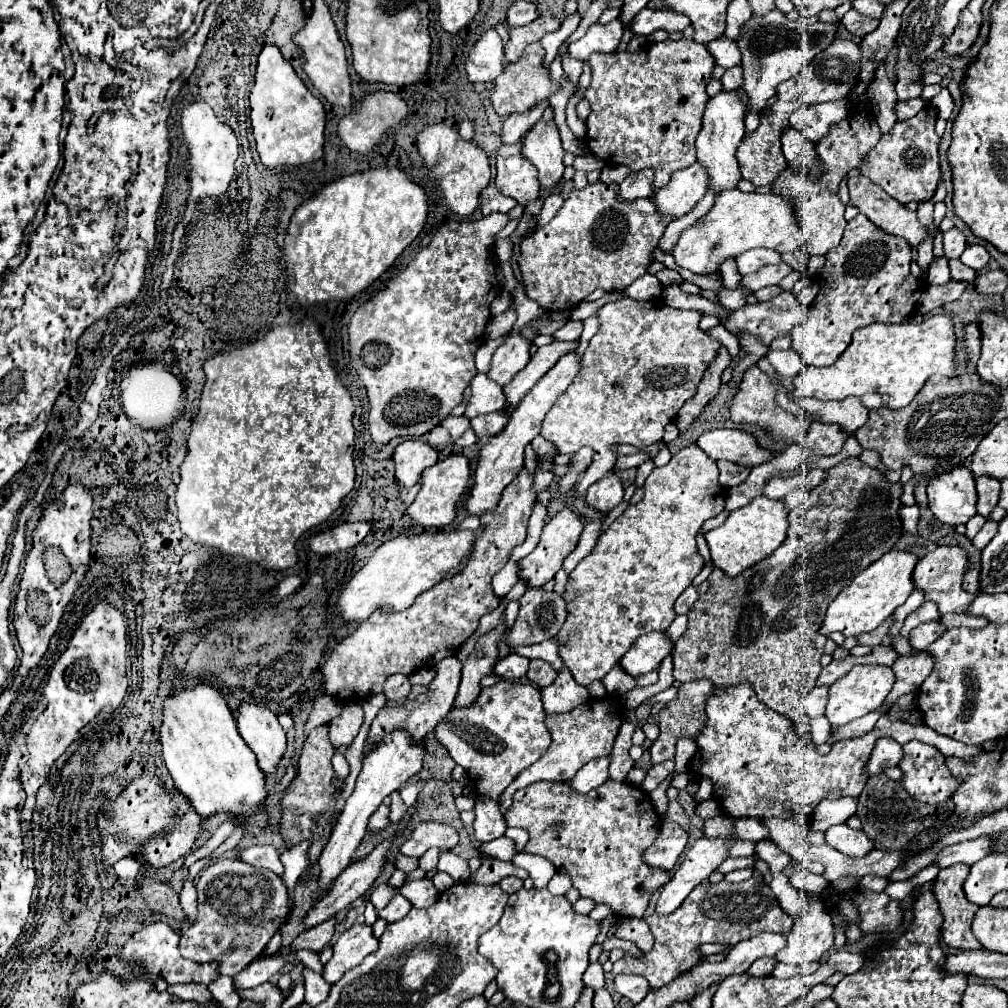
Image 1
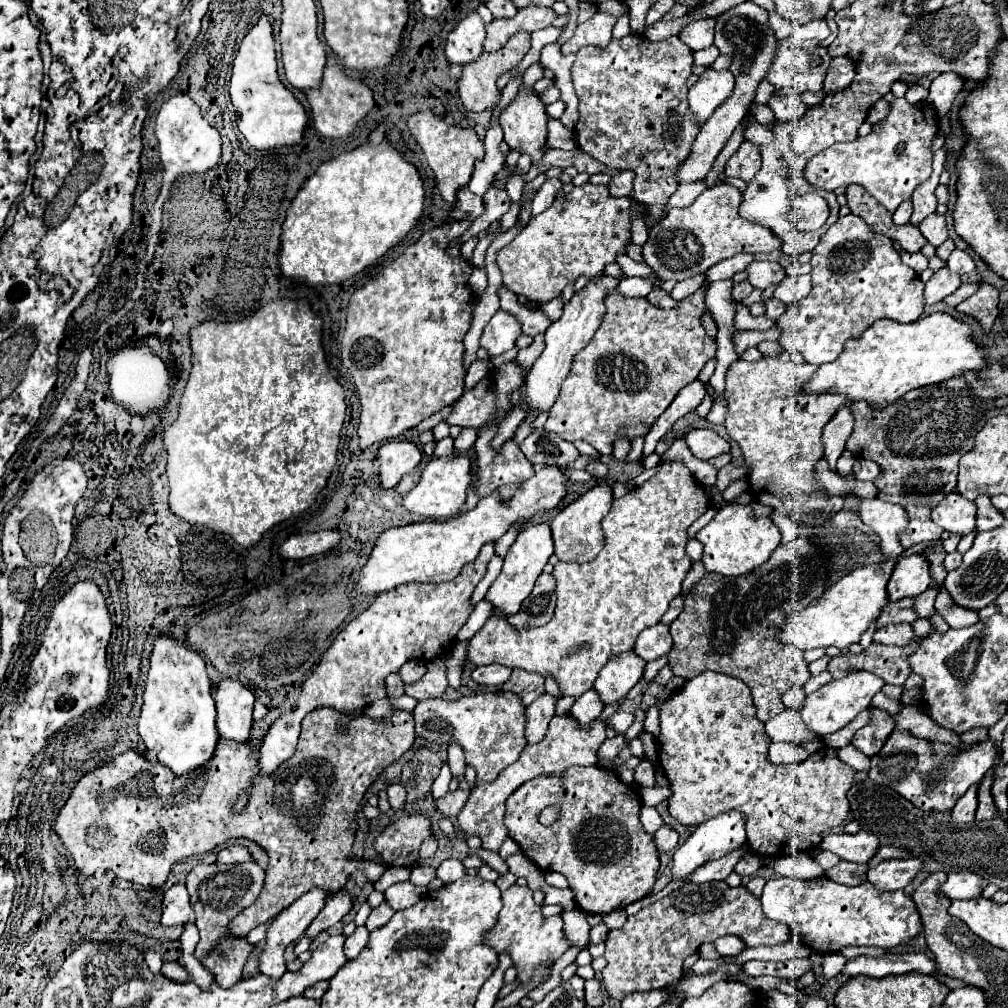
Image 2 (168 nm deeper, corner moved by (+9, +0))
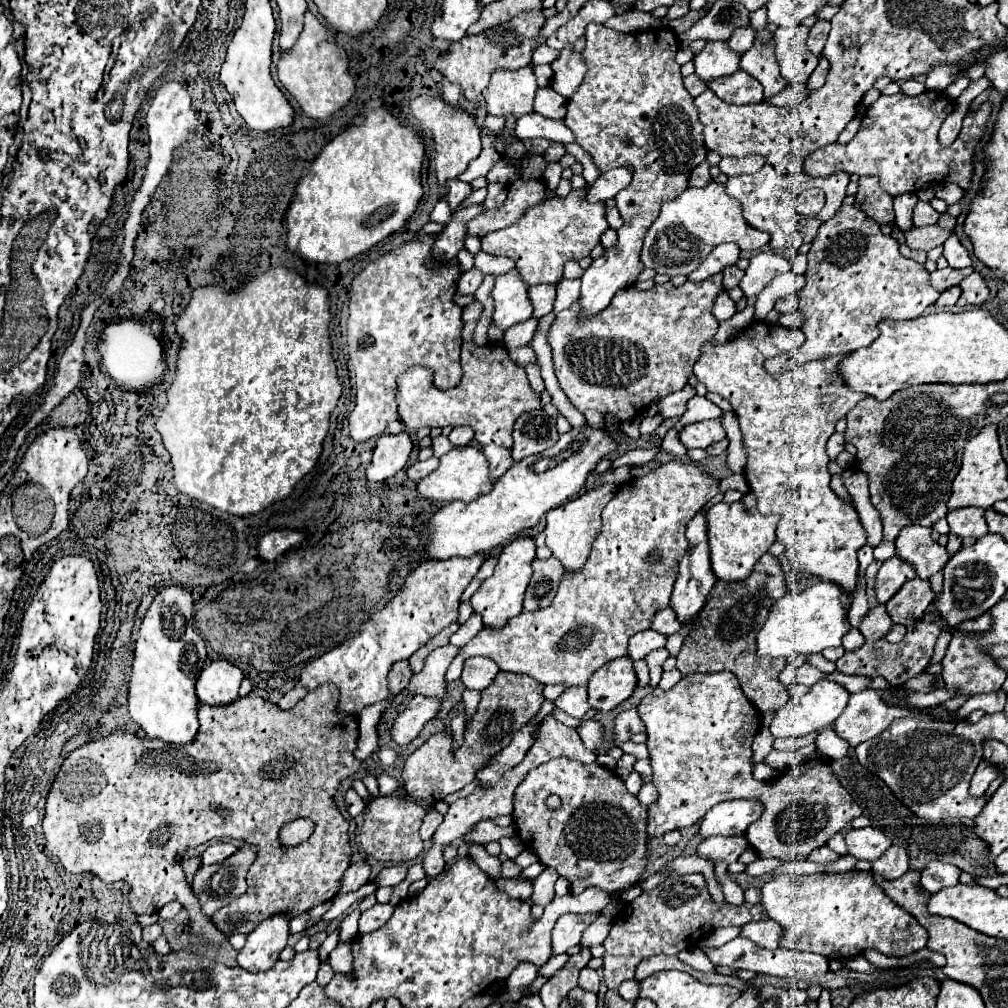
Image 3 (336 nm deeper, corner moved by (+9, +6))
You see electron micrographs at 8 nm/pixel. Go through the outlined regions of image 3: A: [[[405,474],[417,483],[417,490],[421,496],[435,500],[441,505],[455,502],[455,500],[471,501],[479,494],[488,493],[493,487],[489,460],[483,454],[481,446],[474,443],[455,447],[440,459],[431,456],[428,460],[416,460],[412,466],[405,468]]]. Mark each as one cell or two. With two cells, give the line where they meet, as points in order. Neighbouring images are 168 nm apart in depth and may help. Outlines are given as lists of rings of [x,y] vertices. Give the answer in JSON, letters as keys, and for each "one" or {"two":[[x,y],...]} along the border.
{"A":{"two":[[439,459],[438,465],[416,482]]}}

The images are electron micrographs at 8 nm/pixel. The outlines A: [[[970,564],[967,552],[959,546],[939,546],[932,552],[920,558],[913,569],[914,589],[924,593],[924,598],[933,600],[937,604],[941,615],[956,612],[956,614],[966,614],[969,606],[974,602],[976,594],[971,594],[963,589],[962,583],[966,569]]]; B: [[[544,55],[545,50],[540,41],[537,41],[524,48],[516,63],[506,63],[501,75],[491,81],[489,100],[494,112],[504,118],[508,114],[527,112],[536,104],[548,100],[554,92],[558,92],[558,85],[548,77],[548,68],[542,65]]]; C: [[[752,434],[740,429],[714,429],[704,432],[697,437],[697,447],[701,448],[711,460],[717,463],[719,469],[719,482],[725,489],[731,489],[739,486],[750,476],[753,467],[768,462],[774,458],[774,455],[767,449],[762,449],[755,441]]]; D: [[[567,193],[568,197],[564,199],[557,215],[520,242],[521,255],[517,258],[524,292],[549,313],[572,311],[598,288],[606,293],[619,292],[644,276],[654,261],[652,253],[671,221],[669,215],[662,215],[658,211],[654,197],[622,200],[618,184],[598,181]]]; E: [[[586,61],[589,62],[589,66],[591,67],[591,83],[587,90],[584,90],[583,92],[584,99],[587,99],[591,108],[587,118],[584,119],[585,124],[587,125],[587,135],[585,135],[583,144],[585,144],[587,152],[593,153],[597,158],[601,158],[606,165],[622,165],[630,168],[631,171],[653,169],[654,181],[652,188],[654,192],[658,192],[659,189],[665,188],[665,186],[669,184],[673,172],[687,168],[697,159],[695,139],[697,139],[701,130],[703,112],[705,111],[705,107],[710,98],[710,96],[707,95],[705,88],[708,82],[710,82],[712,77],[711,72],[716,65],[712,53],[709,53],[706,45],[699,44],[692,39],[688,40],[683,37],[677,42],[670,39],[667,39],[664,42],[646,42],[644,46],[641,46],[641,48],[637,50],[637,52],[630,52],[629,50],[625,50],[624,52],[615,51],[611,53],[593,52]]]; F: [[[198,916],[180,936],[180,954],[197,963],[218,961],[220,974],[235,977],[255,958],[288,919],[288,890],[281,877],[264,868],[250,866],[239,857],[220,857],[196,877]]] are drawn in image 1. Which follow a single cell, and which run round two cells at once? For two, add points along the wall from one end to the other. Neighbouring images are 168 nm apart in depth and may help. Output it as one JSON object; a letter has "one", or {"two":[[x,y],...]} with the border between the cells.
{"A":"one","B":"one","C":{"two":[[716,462],[724,459],[740,463],[750,469]]},"D":"one","E":"one","F":"one"}

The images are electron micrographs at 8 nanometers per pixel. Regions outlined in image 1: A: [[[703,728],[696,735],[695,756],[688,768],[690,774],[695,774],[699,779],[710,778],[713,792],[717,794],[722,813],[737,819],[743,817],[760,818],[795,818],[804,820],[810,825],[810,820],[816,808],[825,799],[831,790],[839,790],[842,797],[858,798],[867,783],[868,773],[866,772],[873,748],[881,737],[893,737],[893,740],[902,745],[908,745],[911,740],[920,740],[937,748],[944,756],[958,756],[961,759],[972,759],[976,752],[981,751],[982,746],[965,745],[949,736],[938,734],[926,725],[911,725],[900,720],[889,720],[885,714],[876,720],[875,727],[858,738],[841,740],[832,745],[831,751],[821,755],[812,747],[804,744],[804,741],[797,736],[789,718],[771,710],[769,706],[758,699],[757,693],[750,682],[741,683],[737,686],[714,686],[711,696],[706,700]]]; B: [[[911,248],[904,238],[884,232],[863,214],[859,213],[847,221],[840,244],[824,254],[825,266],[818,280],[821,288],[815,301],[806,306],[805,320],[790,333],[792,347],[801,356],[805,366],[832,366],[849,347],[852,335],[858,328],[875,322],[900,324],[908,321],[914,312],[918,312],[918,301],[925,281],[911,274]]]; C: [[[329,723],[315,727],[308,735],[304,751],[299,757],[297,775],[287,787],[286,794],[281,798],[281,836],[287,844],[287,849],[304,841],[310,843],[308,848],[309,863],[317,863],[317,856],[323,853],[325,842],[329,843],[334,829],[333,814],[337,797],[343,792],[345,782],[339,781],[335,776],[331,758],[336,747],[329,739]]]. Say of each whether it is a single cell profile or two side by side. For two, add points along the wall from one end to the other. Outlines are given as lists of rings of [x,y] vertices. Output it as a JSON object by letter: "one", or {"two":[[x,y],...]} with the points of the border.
{"A":"one","B":"one","C":"one"}

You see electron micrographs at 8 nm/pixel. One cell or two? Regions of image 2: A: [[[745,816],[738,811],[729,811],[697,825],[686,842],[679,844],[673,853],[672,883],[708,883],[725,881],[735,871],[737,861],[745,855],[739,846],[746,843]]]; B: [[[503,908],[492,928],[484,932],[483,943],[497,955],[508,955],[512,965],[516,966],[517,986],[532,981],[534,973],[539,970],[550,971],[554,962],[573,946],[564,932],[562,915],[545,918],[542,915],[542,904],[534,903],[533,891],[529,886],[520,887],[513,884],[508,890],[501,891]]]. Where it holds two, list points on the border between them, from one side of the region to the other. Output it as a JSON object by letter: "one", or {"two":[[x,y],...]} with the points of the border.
{"A":{"two":[[738,849],[732,849],[722,857],[706,861],[686,881]]},"B":"one"}

